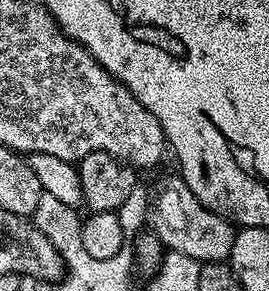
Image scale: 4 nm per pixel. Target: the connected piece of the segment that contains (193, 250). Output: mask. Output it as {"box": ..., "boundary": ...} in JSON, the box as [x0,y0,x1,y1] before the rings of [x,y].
{"box":[150,175,236,263],"boundary":[[[172,175],[160,188],[151,208],[150,224],[153,235],[159,238],[165,249],[187,254],[200,263],[223,263],[233,249],[236,237],[235,225],[223,216],[198,202],[184,179]]]}

